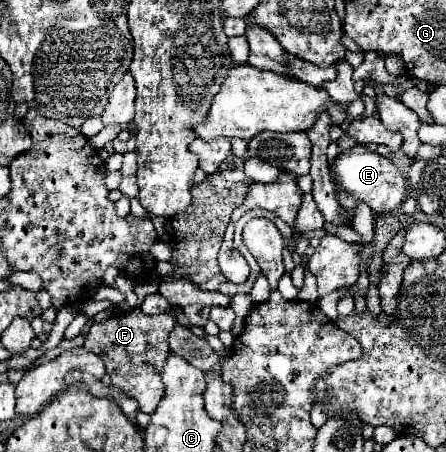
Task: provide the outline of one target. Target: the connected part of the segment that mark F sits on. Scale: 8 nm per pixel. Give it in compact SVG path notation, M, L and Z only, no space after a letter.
M134 308L128 314L122 312L110 316L108 320L94 322L90 334L84 340L84 348L102 358L116 388L134 398L142 412L152 414L164 396L162 368L166 364L166 356L170 356L168 336L174 326L176 320L172 314L146 316L140 308Z

